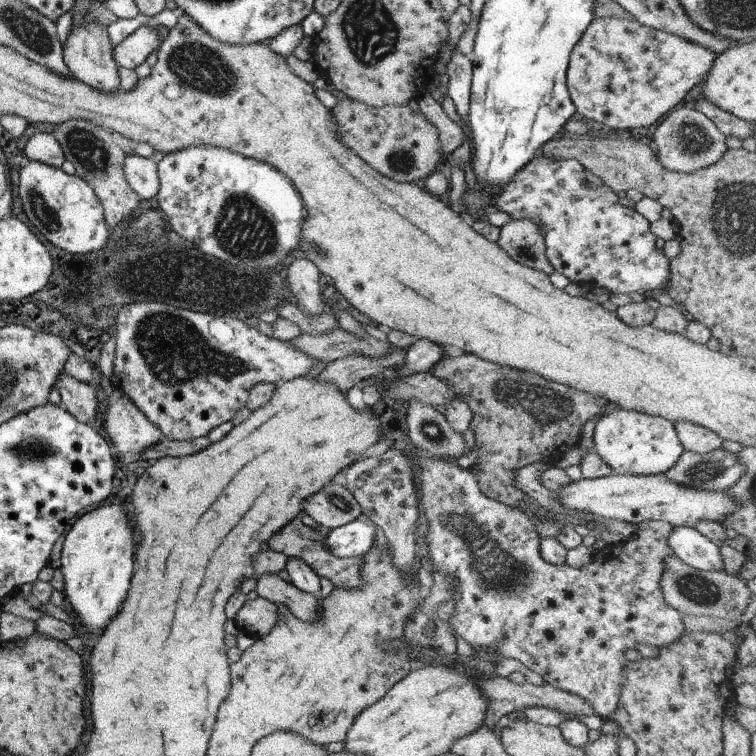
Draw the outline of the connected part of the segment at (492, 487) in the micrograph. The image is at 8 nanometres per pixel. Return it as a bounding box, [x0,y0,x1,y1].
[429,353,609,513]

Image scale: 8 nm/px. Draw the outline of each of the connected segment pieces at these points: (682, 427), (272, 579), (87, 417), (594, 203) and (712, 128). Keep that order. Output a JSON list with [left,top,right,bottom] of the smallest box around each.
[[673,420,724,454],[254,574,320,622],[54,371,99,424],[493,156,670,295],[650,104,726,172]]

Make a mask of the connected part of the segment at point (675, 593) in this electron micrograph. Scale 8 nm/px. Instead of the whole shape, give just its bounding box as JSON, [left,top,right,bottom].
[660,554,752,621]

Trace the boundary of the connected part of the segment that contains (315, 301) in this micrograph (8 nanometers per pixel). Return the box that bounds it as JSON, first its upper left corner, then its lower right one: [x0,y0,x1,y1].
[288,258,323,316]

